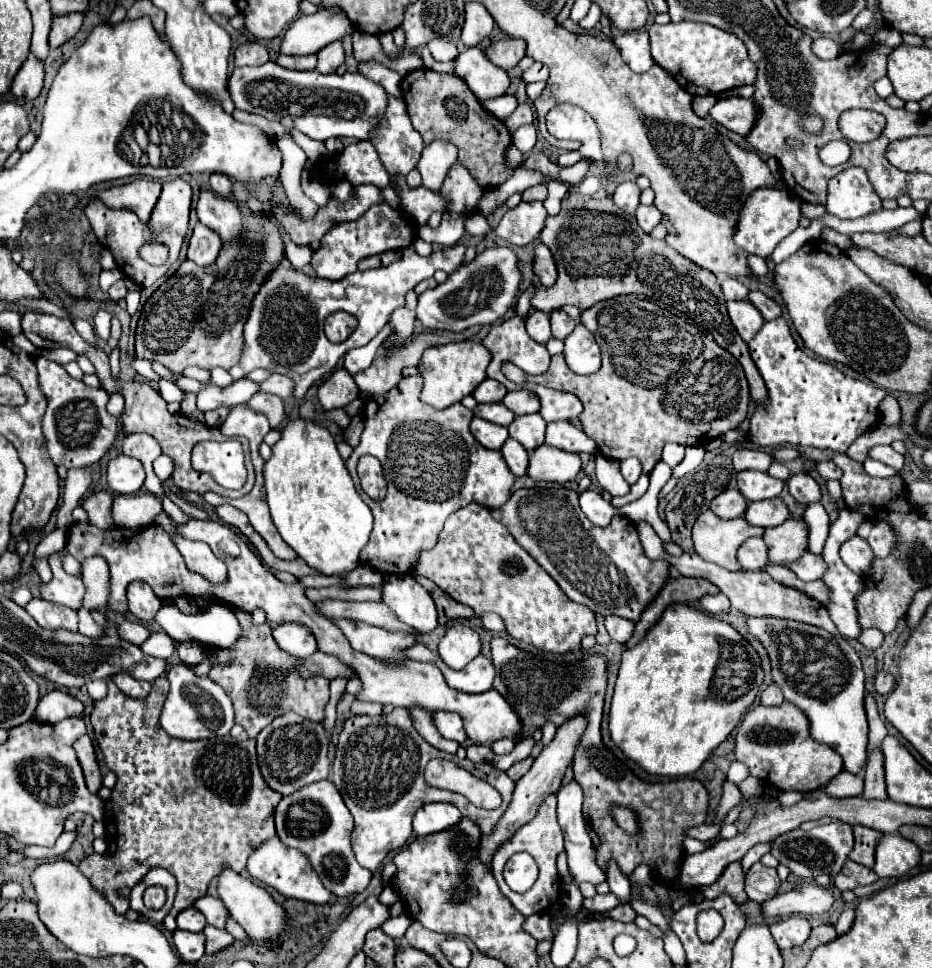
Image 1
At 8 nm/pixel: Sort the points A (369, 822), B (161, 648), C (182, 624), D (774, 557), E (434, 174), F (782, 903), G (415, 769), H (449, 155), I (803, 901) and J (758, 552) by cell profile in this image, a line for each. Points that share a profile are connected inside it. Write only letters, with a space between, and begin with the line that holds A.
A G
B
C
D
E H
F I
J

